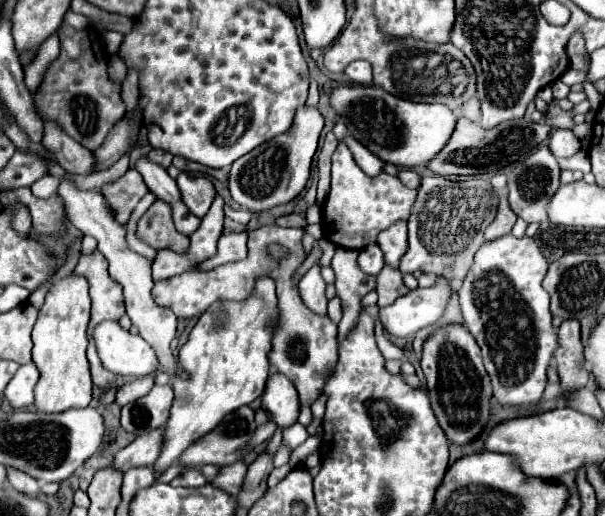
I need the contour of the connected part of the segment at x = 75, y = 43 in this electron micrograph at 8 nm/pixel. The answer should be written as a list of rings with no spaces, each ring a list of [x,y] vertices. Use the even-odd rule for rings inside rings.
[[[61,26],[61,56],[49,66],[41,88],[33,96],[41,116],[57,122],[71,138],[75,138],[87,150],[97,150],[111,132],[111,128],[125,114],[121,88],[109,80],[103,52],[101,64],[97,62],[99,60],[93,52],[91,32]]]

